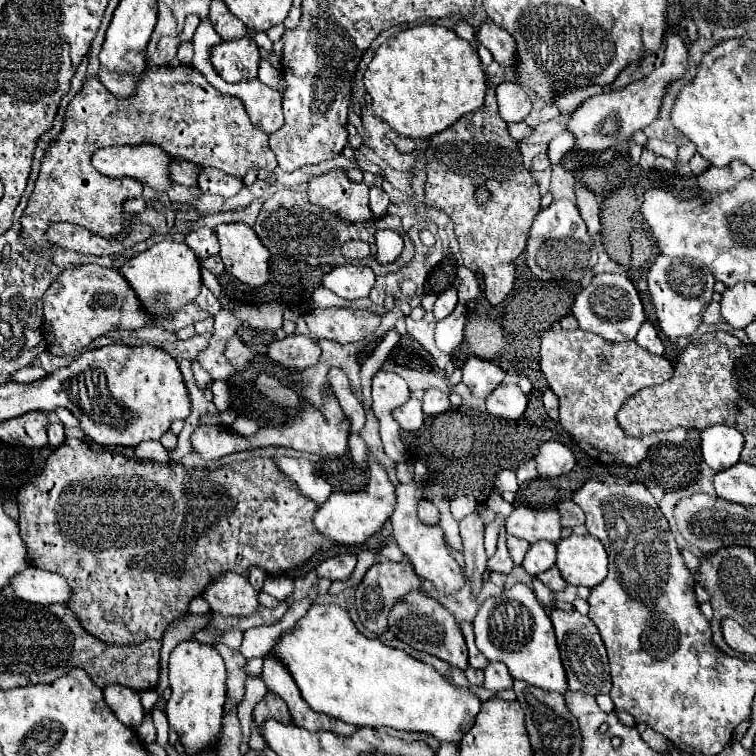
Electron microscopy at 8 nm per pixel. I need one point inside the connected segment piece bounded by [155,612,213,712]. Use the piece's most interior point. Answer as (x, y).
(184, 629)

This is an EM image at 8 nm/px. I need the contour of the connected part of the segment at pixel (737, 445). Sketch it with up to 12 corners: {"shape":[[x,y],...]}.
{"shape":[[731,426],[701,430],[703,460],[713,470],[739,462],[743,436]]}

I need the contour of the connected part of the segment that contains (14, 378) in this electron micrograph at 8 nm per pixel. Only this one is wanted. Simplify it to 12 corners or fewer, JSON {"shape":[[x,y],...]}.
{"shape":[[35,366],[21,368],[9,376],[11,382],[33,384],[47,372]]}

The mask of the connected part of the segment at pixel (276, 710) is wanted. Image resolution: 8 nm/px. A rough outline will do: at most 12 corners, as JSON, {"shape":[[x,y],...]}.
{"shape":[[271,692],[253,710],[255,724],[267,718],[291,722],[287,704]]}

